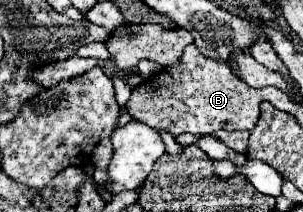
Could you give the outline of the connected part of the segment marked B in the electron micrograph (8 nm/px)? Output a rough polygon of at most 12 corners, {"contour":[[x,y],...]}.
{"contour":[[185,47],[133,89],[133,119],[173,135],[253,129],[265,89]]}

